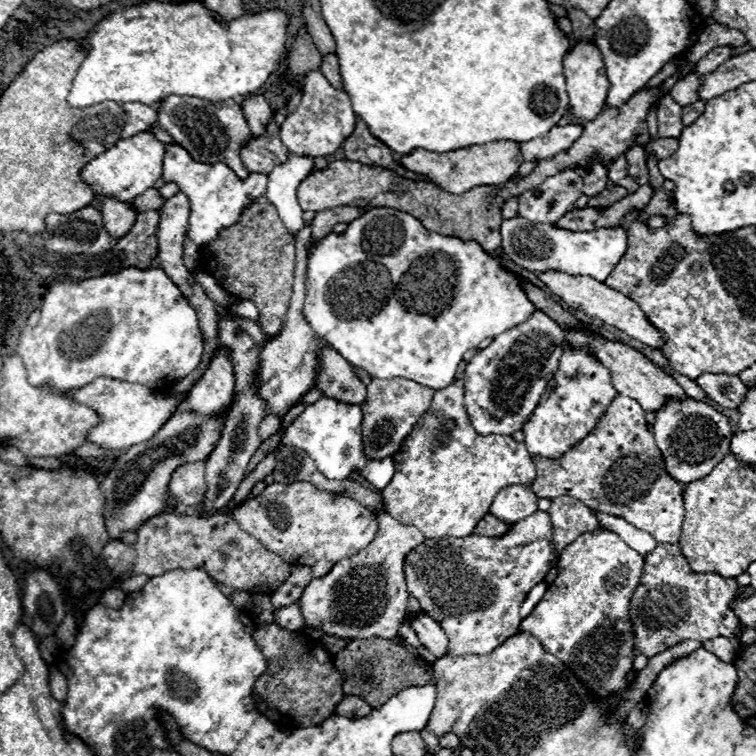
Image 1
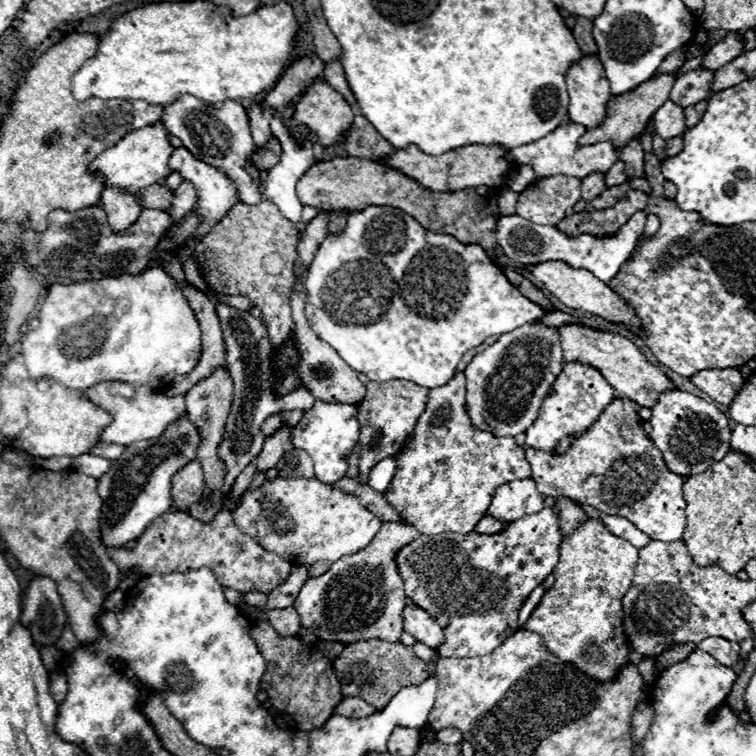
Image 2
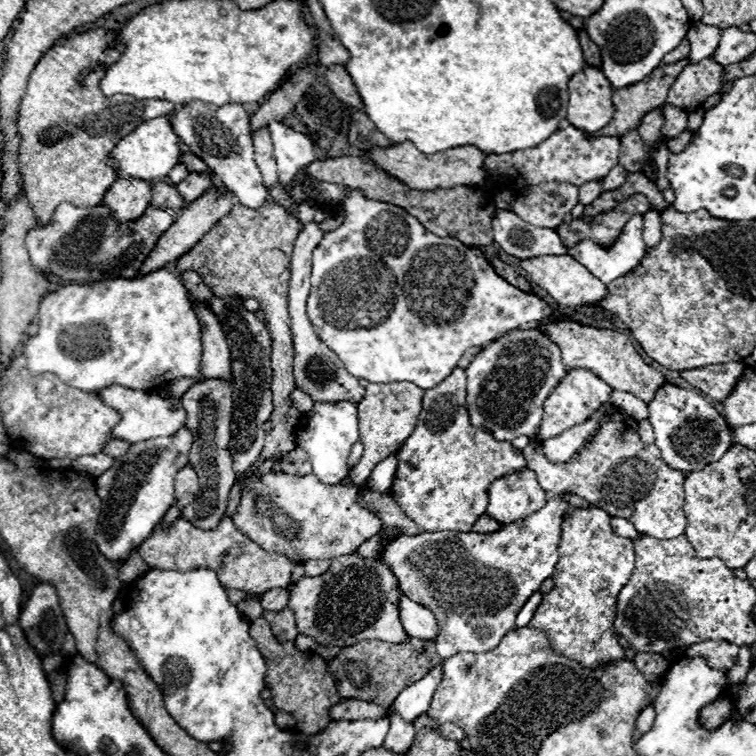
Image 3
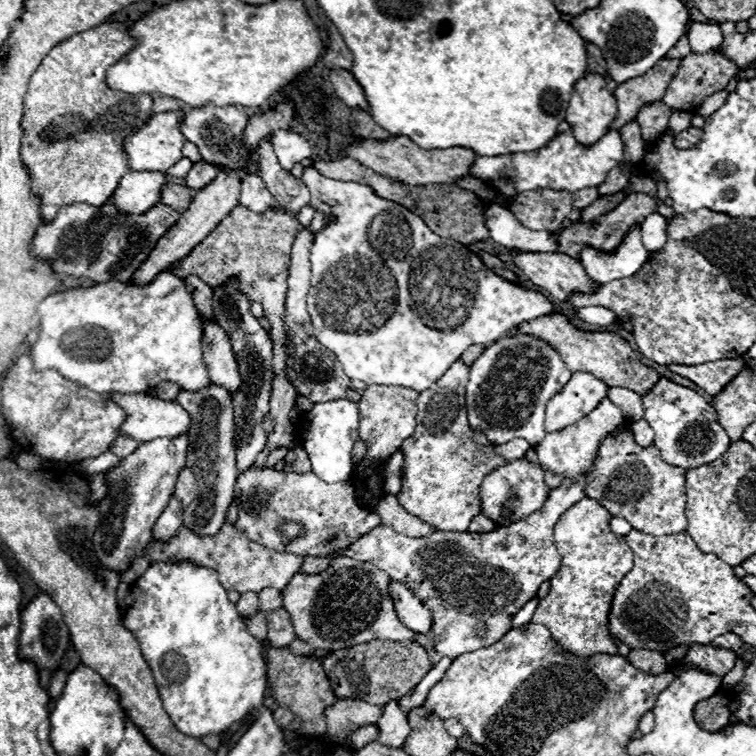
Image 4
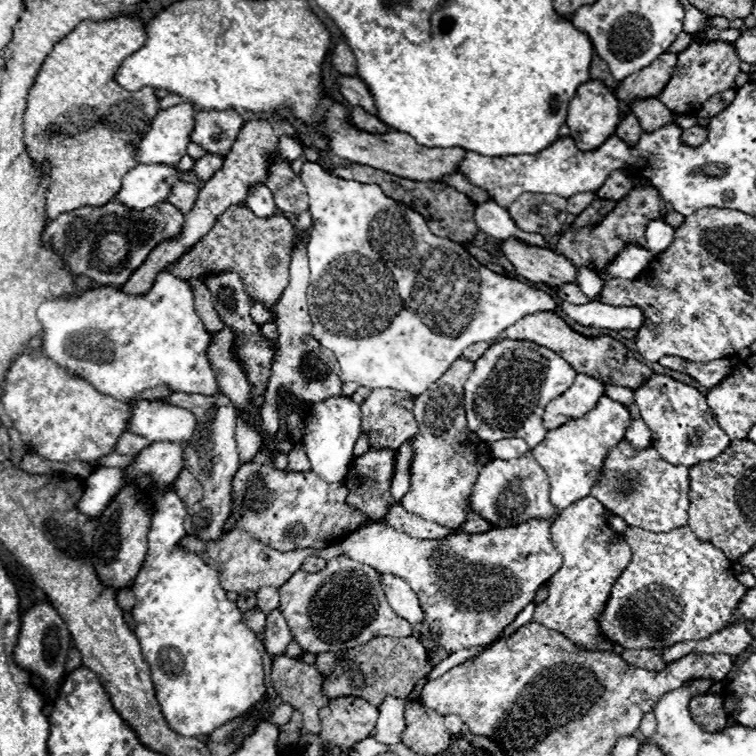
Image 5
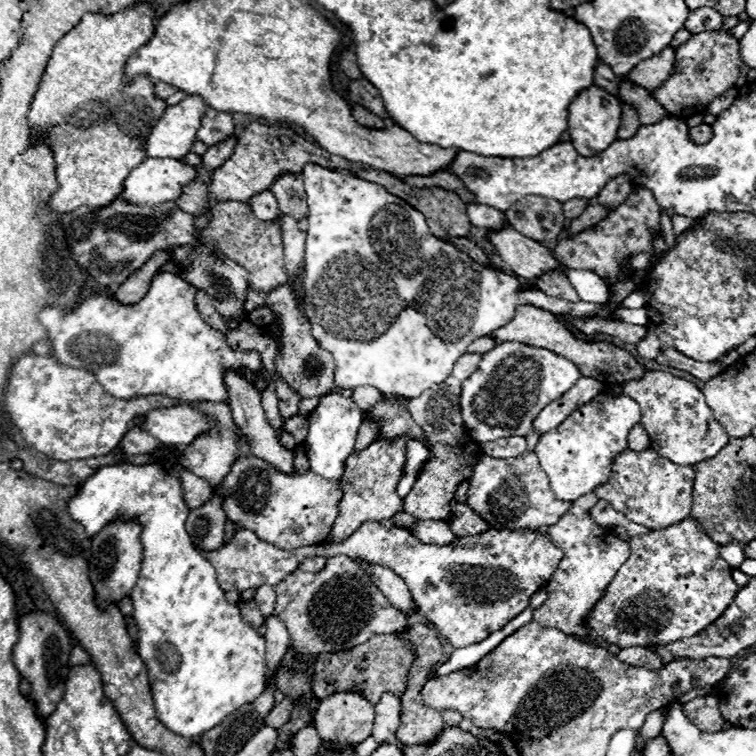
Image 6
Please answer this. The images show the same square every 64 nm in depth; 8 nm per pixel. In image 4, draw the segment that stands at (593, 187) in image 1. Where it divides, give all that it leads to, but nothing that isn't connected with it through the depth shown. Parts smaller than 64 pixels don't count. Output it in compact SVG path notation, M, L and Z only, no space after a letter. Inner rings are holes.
M584 188L584 190L578 190L578 192L574 194L574 208L584 210L584 208L590 206L596 198L598 198L598 190L596 190L596 188Z

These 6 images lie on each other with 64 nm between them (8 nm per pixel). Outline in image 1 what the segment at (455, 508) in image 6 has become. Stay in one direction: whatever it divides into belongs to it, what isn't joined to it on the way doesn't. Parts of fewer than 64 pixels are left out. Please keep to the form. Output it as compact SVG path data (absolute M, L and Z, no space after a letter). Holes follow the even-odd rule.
M486 514L482 518L482 522L478 522L478 526L474 528L474 534L478 534L478 536L502 536L508 532L508 528L510 528L508 524L500 522L492 514Z

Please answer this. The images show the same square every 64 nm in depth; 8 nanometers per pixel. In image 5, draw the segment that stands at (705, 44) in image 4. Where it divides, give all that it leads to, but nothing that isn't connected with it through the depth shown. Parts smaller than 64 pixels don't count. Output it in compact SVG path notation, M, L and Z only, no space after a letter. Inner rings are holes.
M729 28L724 31L719 30L704 30L704 32L700 32L700 34L696 34L696 36L708 36L708 38L724 38L724 40L729 42L734 42L740 35L741 31Z

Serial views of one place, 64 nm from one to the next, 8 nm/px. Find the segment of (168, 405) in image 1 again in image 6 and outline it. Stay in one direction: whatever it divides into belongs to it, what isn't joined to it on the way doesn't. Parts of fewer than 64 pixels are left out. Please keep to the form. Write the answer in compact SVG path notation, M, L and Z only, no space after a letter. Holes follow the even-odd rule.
M190 406L156 408L144 416L142 430L162 440L162 444L186 446L208 432L208 418Z

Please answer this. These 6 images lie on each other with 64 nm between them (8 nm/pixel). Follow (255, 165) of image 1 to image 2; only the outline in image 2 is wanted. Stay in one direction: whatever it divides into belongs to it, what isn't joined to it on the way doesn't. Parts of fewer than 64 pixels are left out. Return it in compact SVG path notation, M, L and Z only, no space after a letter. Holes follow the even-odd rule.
M270 138L268 148L254 154L254 164L258 166L258 170L272 168L272 166L278 164L278 156L280 156L280 146L278 146L278 142L274 138Z

